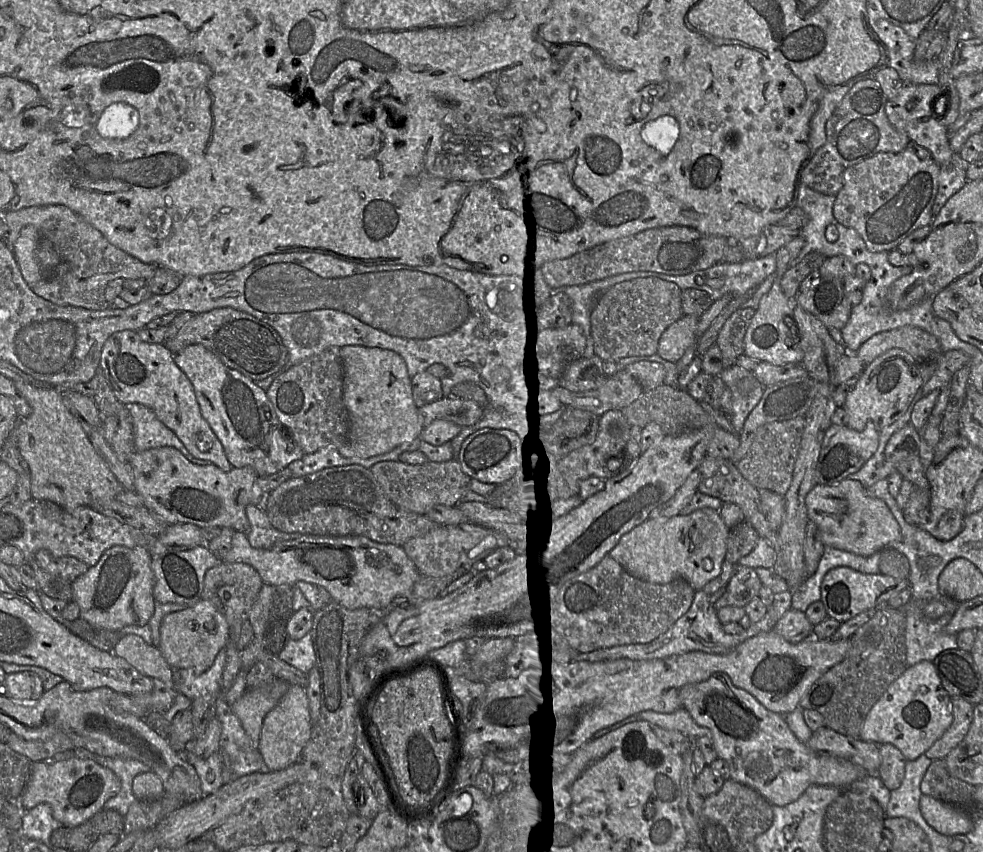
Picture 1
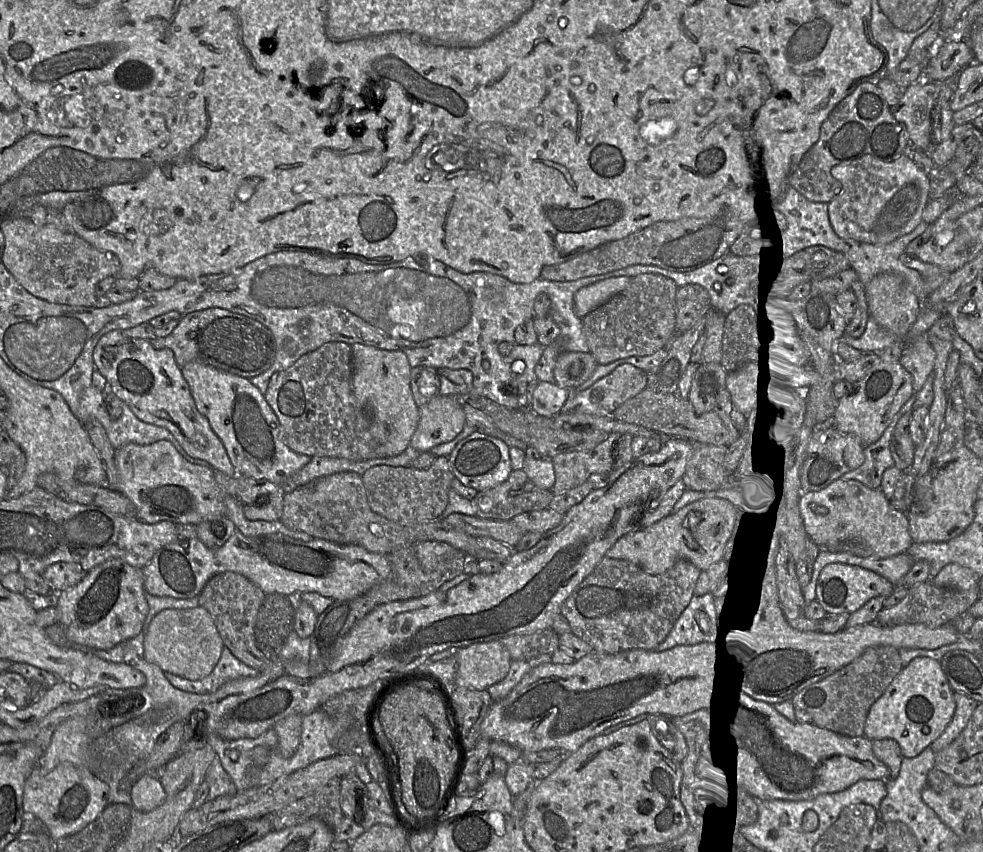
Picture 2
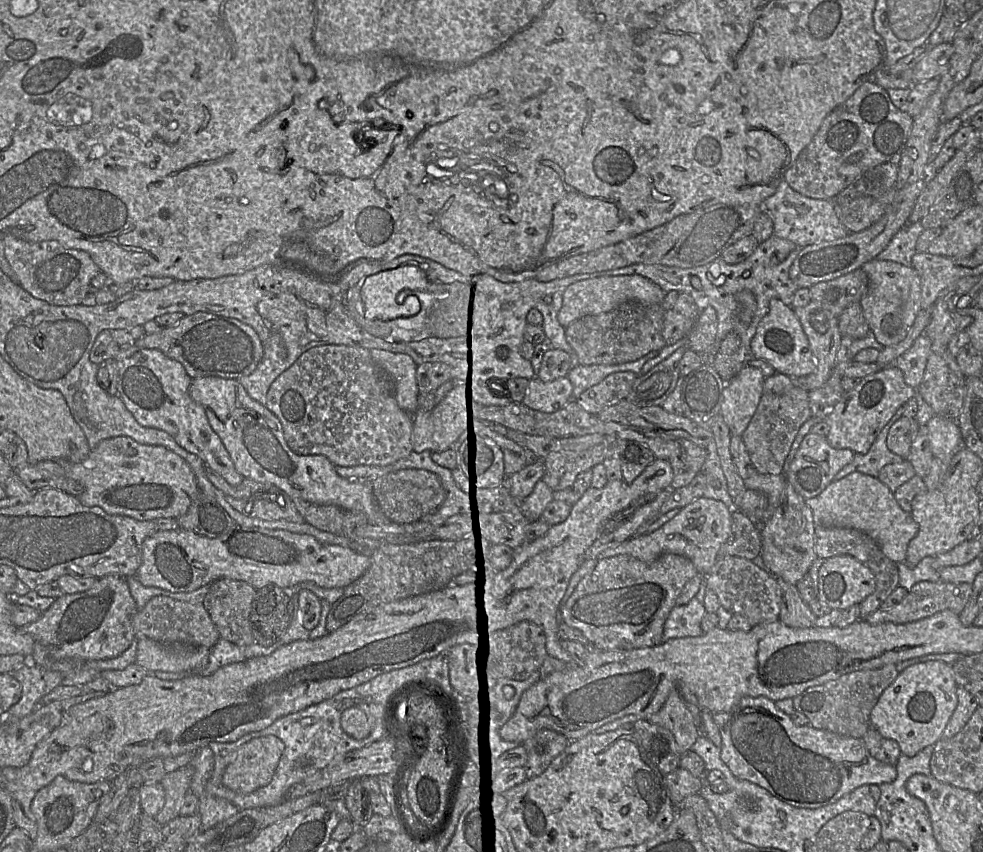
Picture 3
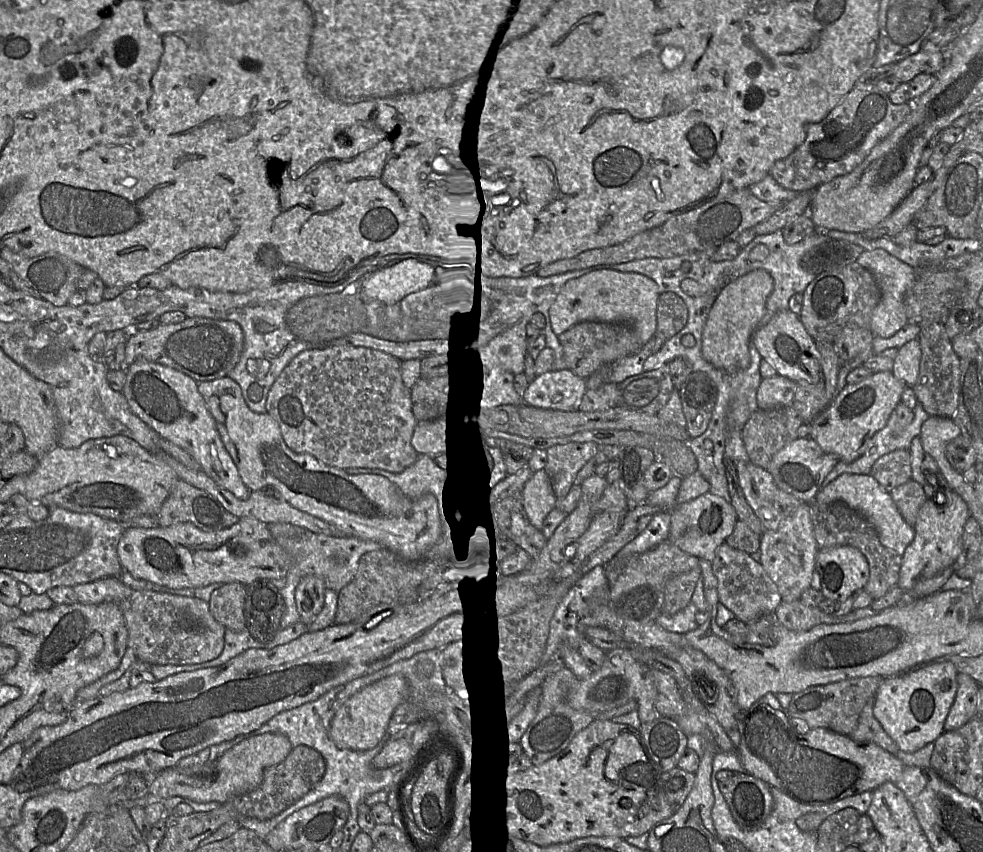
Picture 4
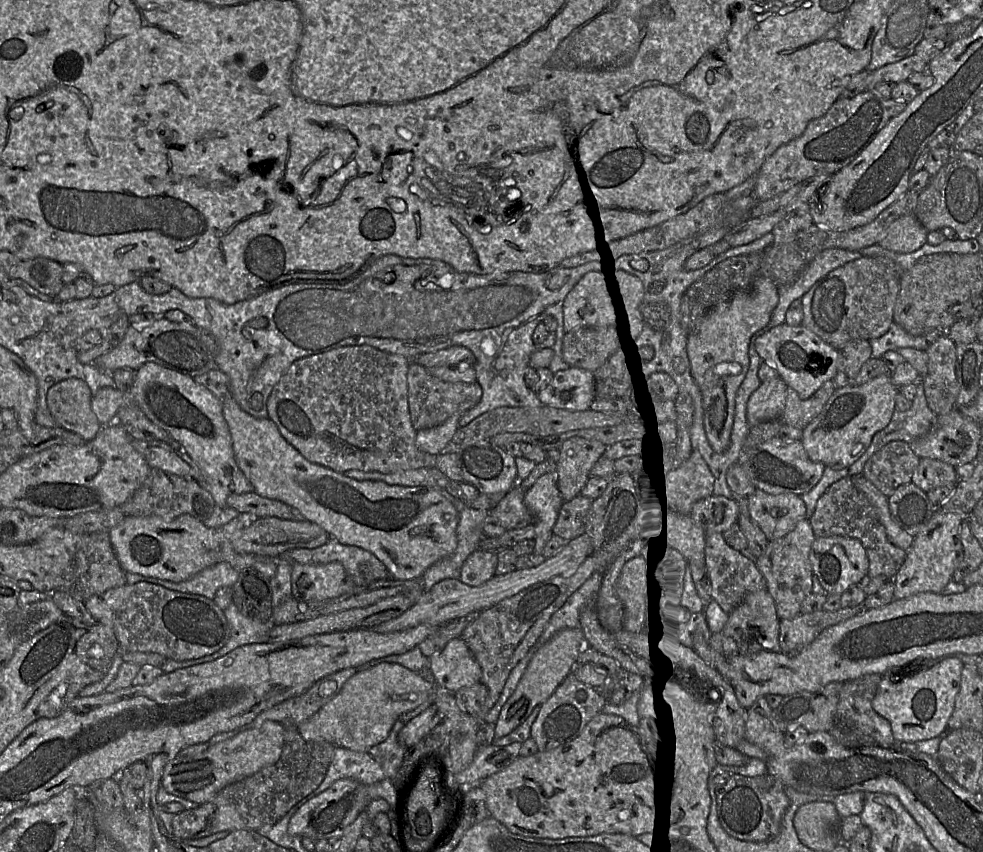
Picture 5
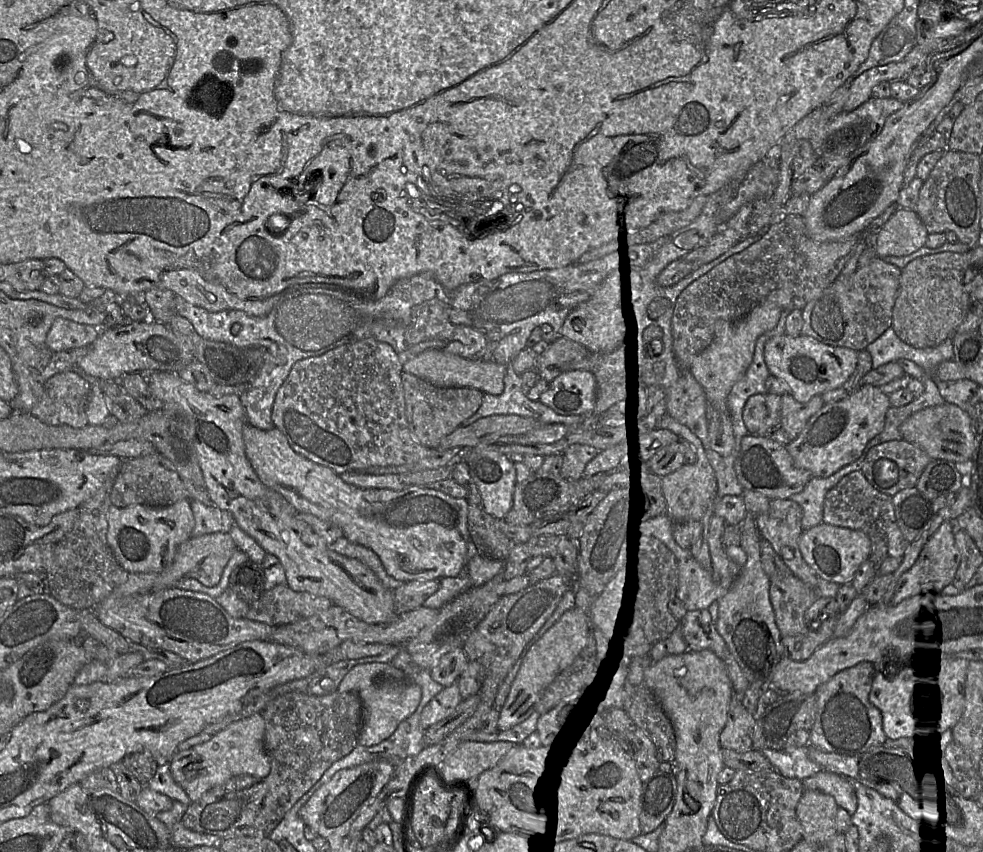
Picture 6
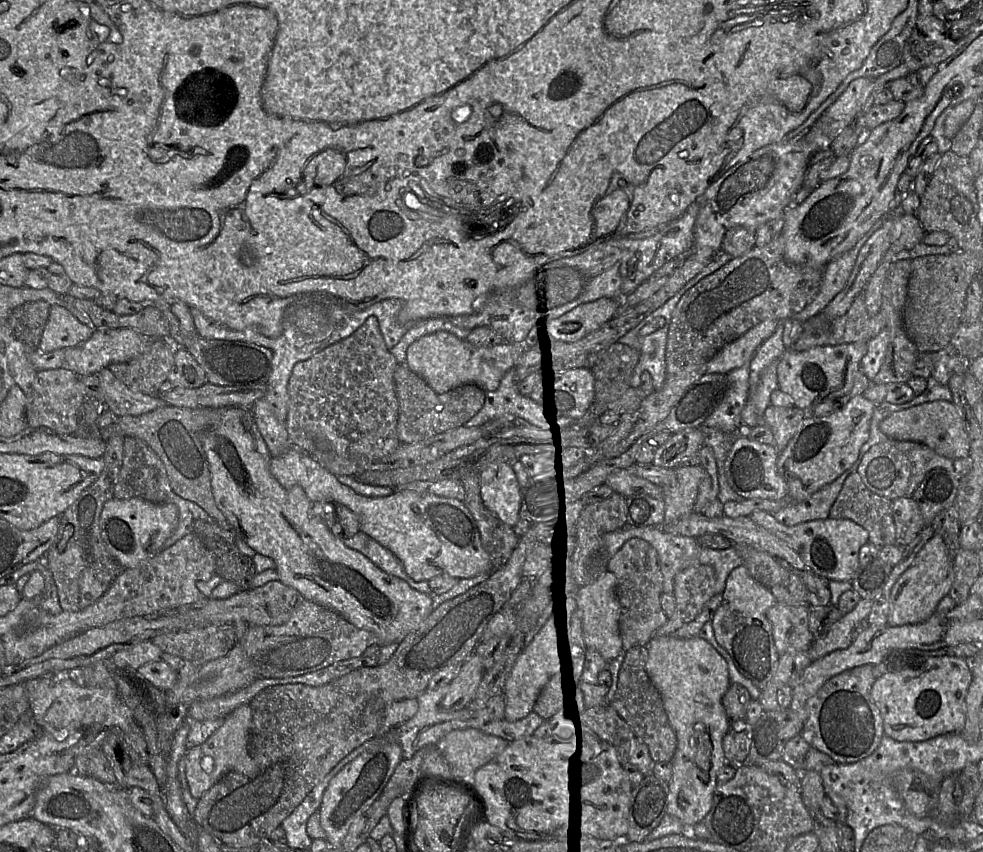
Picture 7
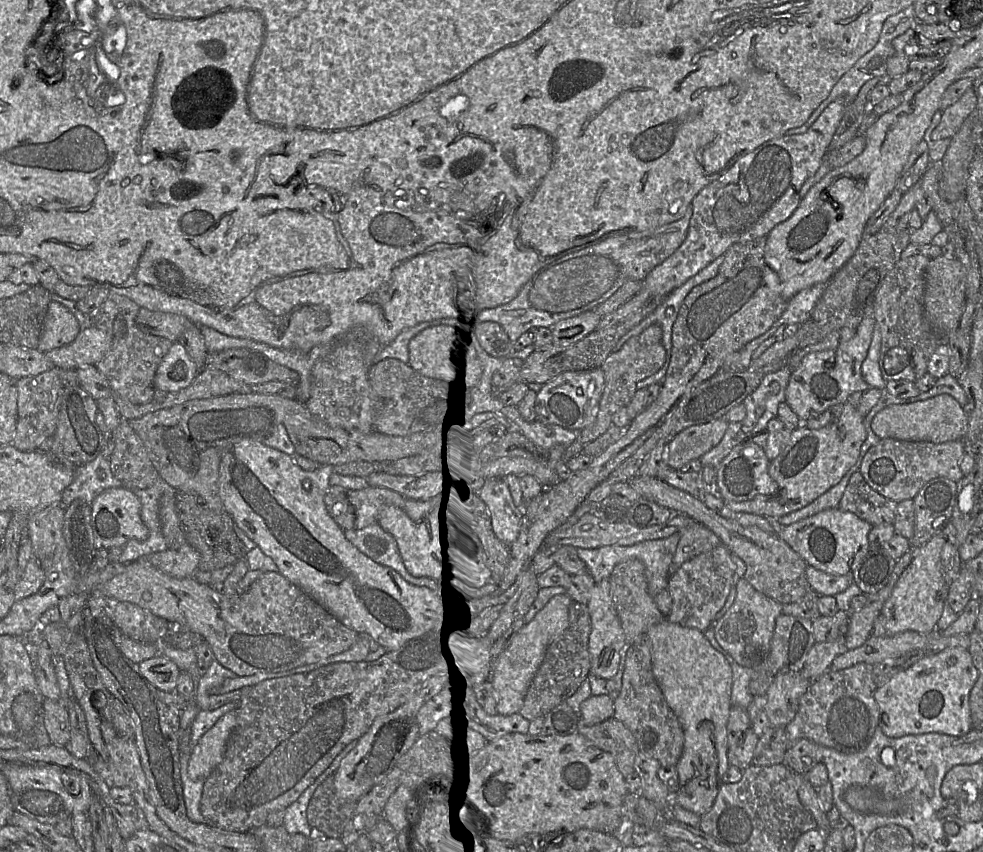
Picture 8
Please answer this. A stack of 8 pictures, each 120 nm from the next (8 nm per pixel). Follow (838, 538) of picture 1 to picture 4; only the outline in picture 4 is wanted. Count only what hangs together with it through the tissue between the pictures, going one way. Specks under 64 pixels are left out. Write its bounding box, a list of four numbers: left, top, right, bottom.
[812,474,915,556]

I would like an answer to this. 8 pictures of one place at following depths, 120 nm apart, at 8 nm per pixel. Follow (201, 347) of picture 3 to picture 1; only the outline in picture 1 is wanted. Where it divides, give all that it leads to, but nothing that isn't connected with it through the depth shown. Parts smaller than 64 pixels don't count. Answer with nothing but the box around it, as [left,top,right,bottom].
[163,307,288,382]

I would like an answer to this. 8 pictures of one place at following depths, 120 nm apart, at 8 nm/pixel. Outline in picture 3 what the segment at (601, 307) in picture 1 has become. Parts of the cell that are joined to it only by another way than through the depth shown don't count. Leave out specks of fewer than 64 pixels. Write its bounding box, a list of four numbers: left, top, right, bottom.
[566,300,667,365]

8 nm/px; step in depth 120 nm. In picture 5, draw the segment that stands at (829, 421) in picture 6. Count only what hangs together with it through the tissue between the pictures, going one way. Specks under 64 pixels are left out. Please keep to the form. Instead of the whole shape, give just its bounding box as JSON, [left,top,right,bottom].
[801,374,899,469]

